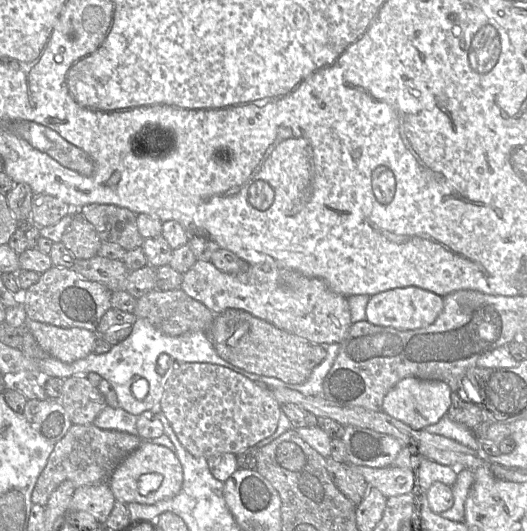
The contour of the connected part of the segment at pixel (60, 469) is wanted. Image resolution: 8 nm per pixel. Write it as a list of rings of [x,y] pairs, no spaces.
[[[91,424],[74,425],[55,443],[46,466],[37,478],[31,501],[45,506],[51,493],[63,482],[71,481],[75,488],[108,482],[117,466],[142,443],[138,435],[128,432],[101,429]]]

